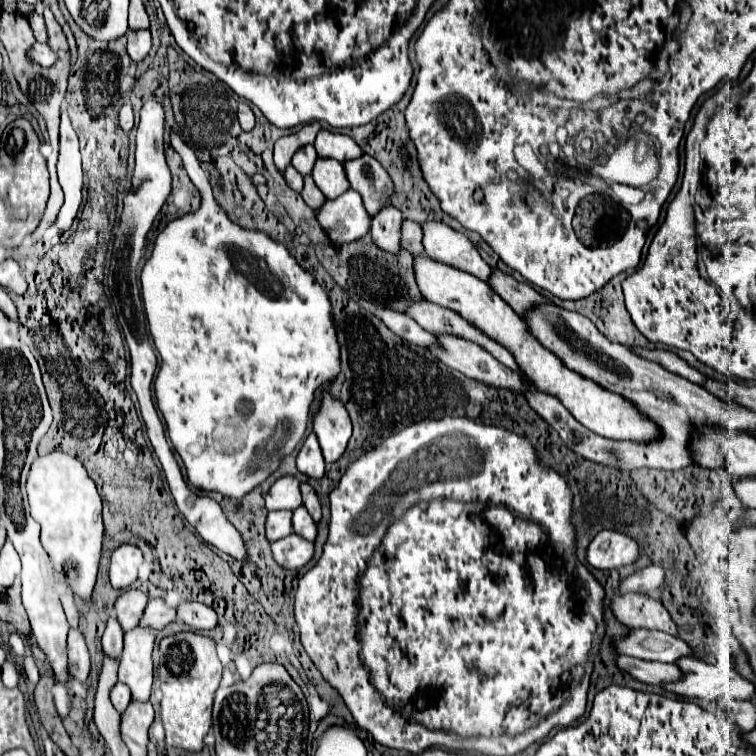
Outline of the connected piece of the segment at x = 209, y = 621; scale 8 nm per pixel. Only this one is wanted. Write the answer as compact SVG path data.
M186 603L178 607L178 619L184 621L186 625L198 629L198 631L210 631L218 625L218 615L212 607L204 603Z

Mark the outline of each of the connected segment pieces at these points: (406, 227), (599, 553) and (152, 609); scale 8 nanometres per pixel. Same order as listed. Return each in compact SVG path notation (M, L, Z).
M404 219L402 221L402 249L414 253L424 253L422 249L422 229L416 221Z
M598 533L586 551L586 559L594 569L618 569L638 559L638 545L622 533Z
M150 599L140 625L150 625L152 629L164 629L172 621L176 621L176 607L166 605L164 599Z

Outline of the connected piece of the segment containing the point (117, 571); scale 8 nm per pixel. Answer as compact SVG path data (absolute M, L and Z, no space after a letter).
M120 545L112 553L110 563L110 581L114 589L128 589L138 579L138 569L142 565L144 557L142 551L134 545Z

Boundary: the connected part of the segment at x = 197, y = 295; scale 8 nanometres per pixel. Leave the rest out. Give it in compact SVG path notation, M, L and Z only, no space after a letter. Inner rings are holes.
M178 133L170 135L170 145L182 157L184 169L188 171L188 177L192 179L192 183L200 189L202 207L196 213L188 213L188 215L174 219L172 223L166 225L166 229L156 237L152 257L146 261L142 275L140 275L148 331L154 339L154 345L156 345L160 357L162 357L162 365L160 365L160 371L158 371L158 377L154 383L154 391L156 391L156 399L158 399L158 409L162 411L166 425L168 425L168 437L170 437L174 449L178 451L178 455L184 459L184 465L188 471L188 481L198 489L218 491L224 497L238 499L238 497L244 497L254 487L258 487L278 467L280 459L284 455L288 455L302 441L304 431L306 431L306 421L308 421L308 407L314 399L314 391L318 387L322 387L324 383L332 381L340 369L340 347L336 341L334 323L330 321L330 299L326 297L324 289L314 281L314 277L310 273L306 273L296 263L294 257L290 257L288 249L282 243L272 241L266 233L246 231L246 229L240 229L238 225L234 225L226 217L226 213L218 205L218 201L214 199L210 179L206 177L206 173L202 173L200 161L196 159L194 151L180 139ZM278 429L286 429L286 437L282 439L282 447L280 449L266 449L266 443L270 443L274 439Z

